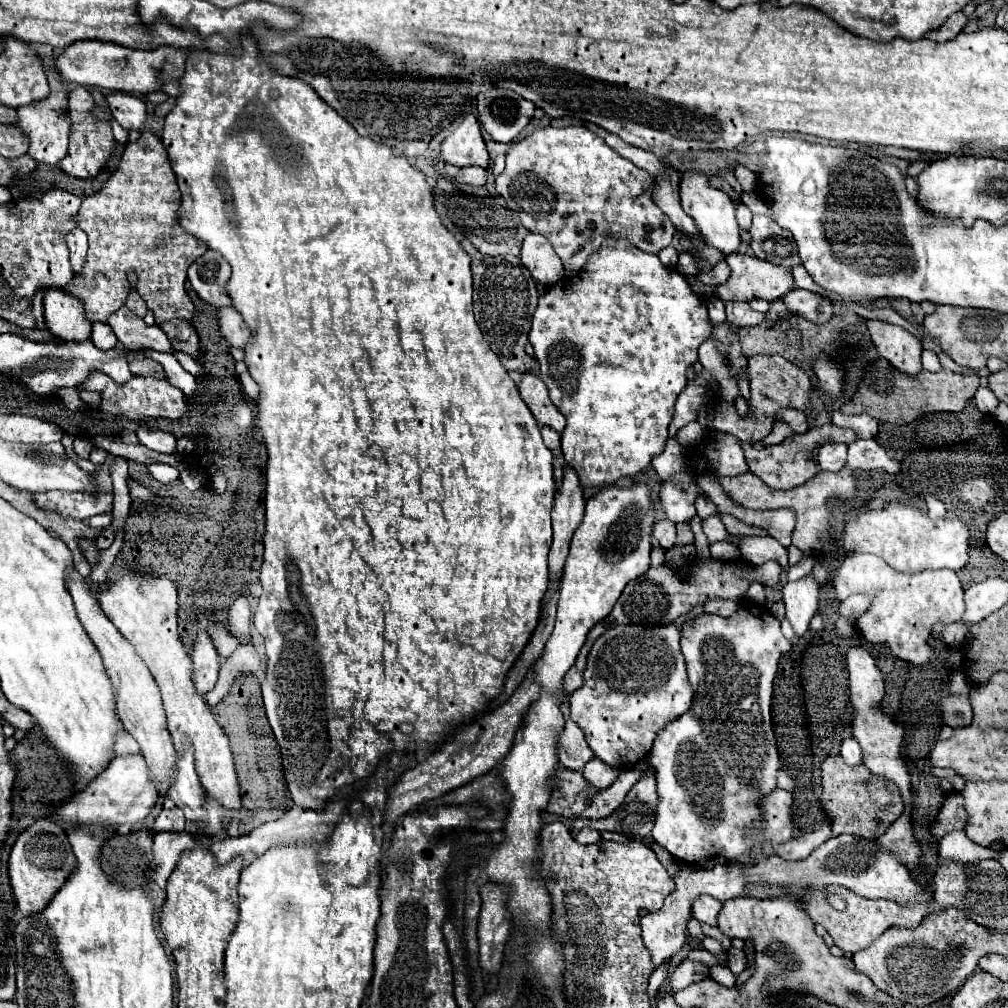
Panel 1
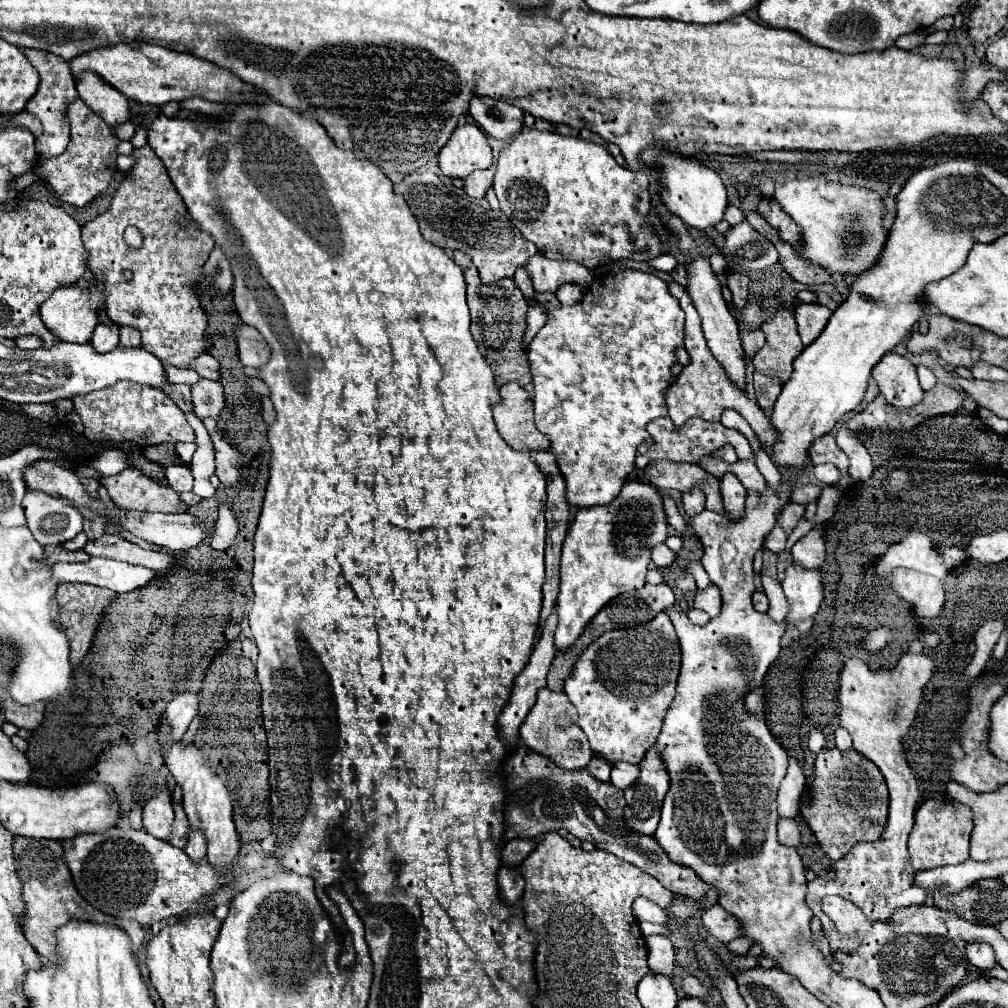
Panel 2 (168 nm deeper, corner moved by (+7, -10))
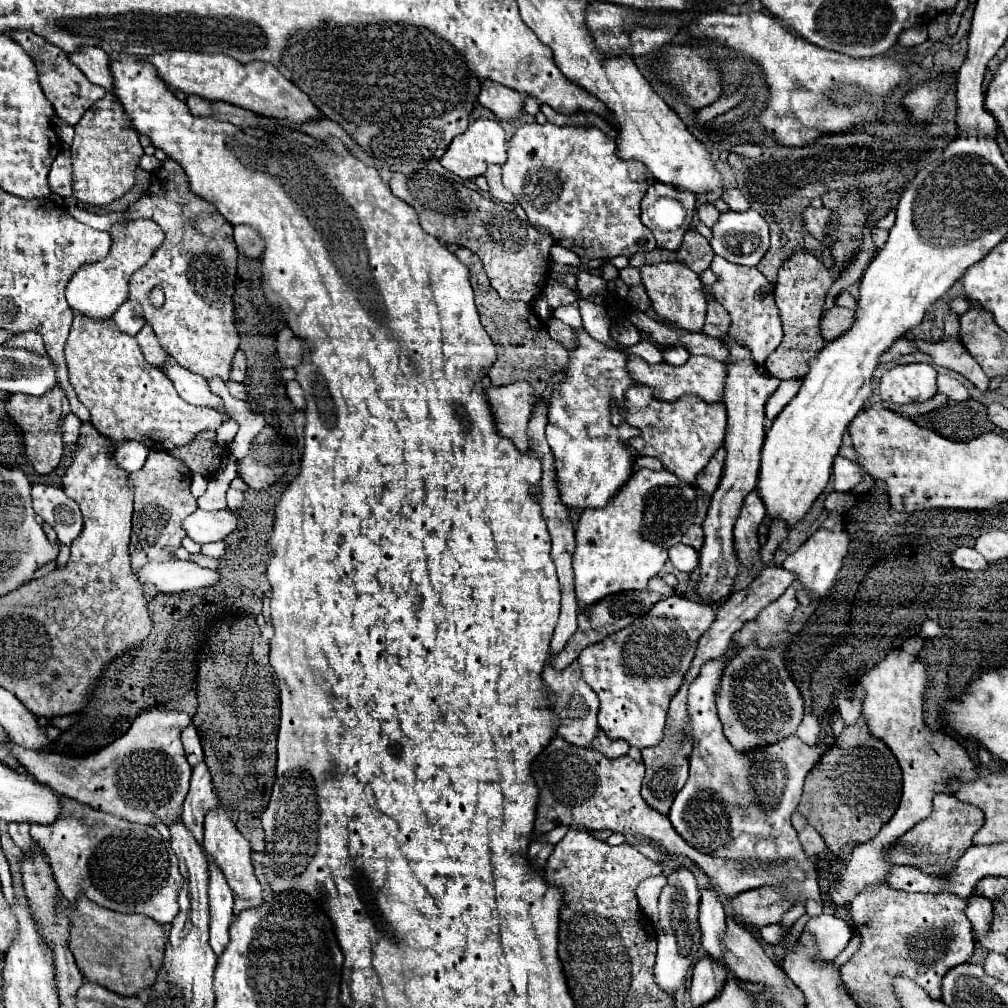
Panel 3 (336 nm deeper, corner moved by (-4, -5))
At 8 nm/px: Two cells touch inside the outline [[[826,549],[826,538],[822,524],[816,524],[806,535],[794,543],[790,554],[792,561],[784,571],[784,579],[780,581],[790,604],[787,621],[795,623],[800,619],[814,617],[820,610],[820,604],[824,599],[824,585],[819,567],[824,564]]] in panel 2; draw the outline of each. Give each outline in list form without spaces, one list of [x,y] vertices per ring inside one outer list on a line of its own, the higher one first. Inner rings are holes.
[[[816,524],[794,543],[790,557],[805,569],[819,569],[824,564],[826,549],[823,525]]]
[[[791,561],[781,584],[790,604],[787,621],[797,622],[814,617],[824,599],[824,585],[819,569],[805,569]]]

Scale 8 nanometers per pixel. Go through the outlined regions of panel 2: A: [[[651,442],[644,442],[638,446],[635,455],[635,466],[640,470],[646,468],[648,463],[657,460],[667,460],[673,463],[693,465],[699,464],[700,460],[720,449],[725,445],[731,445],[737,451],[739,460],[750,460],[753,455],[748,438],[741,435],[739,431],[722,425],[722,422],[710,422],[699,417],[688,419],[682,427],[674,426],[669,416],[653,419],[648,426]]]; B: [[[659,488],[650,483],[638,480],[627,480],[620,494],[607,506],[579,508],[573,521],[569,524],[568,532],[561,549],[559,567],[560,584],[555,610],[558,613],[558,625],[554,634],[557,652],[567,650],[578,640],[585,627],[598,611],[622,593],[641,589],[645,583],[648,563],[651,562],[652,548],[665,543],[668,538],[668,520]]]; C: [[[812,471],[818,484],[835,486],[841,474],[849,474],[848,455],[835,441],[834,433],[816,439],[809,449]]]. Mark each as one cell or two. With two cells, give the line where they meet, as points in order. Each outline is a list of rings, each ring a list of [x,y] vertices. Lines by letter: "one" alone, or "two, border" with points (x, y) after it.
A: one
B: one
C: two, border (812, 465), (821, 462), (831, 463), (840, 474)

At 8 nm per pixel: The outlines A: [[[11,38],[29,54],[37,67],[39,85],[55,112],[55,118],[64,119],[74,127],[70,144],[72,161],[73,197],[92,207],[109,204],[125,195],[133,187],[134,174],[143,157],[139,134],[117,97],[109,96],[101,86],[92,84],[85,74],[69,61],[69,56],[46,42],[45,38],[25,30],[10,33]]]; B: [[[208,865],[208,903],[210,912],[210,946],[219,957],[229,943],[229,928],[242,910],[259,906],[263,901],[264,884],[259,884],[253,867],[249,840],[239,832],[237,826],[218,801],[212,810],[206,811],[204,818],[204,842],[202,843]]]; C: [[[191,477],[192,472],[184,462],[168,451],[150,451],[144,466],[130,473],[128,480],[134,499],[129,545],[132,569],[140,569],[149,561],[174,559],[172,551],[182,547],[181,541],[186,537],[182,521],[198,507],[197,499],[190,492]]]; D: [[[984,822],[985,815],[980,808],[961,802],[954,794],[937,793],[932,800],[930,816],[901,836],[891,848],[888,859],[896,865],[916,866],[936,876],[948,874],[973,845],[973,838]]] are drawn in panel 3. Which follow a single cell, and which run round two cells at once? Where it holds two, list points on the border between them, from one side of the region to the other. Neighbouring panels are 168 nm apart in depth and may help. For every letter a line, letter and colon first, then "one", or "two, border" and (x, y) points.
A: two, border (108, 96), (97, 99), (82, 114), (74, 127)
B: two, border (206, 854), (208, 853), (214, 859), (232, 893), (232, 911), (234, 916)
C: one
D: one

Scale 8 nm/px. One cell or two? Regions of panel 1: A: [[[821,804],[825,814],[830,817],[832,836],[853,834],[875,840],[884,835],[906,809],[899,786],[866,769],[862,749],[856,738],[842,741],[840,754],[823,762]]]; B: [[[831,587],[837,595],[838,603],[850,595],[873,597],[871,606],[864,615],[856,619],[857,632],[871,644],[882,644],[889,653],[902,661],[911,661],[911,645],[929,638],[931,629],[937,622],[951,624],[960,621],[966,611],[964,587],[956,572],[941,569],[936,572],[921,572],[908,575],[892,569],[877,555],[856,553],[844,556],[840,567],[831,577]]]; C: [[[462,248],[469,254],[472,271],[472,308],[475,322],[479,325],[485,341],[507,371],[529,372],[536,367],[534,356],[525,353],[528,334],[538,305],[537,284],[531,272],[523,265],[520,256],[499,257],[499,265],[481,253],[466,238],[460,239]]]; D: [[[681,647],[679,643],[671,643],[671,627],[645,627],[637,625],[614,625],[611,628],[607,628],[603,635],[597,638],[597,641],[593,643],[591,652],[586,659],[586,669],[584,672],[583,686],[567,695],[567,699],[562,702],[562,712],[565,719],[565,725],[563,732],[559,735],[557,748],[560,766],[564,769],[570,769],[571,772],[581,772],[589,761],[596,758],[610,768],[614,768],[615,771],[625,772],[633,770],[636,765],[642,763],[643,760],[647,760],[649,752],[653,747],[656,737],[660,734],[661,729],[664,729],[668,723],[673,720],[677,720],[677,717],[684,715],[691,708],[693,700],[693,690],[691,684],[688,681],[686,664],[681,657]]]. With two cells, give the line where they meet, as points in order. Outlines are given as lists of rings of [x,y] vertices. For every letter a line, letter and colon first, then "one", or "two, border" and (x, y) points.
A: two, border (839, 755), (843, 761), (851, 766), (862, 764)
B: one
C: one
D: two, border (567, 699), (568, 716), (580, 729), (585, 743), (594, 757)

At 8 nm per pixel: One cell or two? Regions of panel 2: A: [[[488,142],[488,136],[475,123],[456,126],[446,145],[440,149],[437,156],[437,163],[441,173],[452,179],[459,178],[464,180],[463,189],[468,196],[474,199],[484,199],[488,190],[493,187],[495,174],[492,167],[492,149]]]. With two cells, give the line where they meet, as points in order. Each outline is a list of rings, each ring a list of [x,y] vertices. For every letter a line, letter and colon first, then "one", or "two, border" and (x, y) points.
A: two, border (491, 167), (473, 170), (463, 179)

